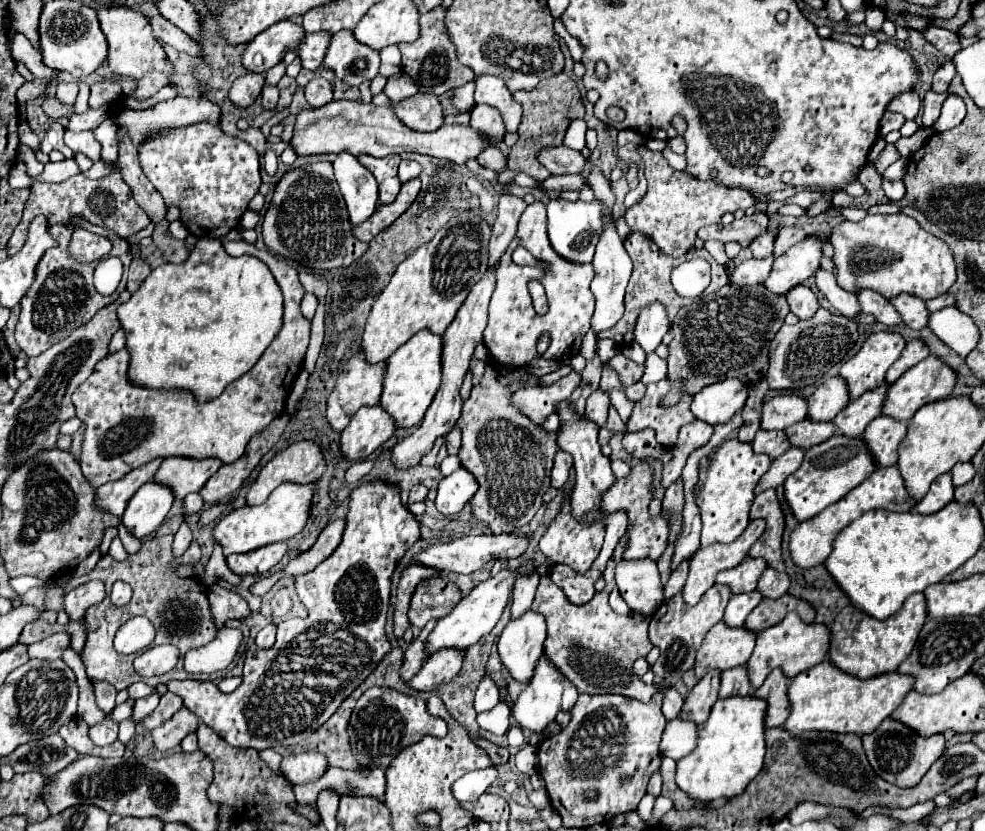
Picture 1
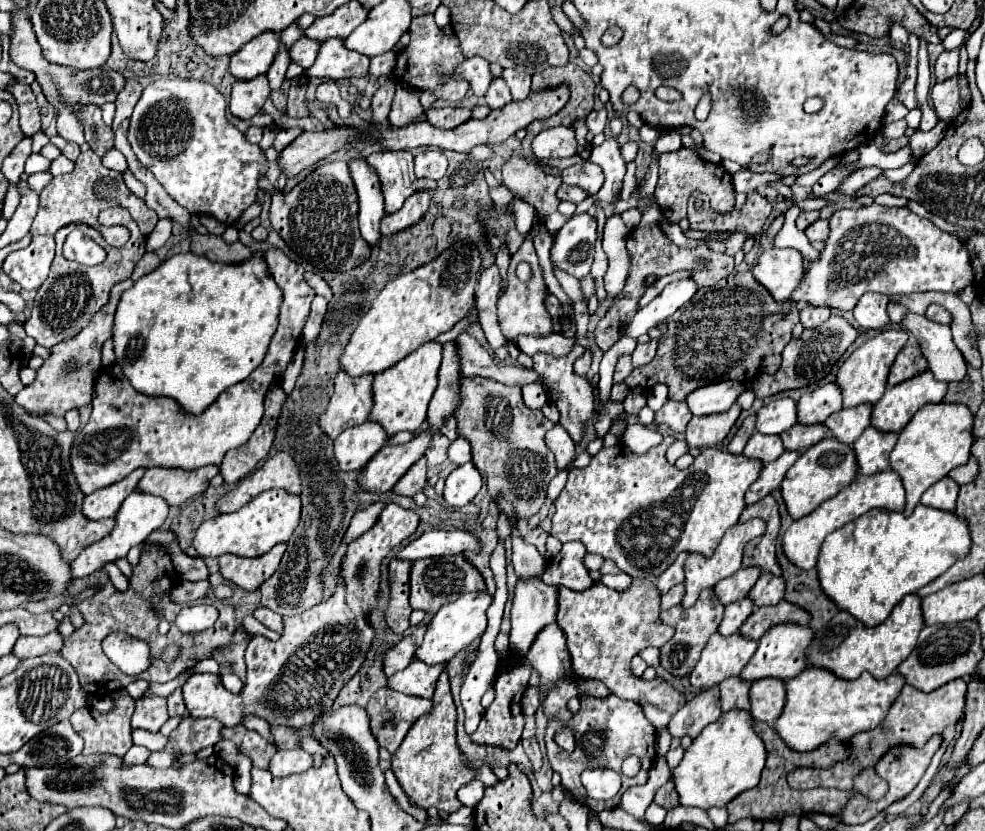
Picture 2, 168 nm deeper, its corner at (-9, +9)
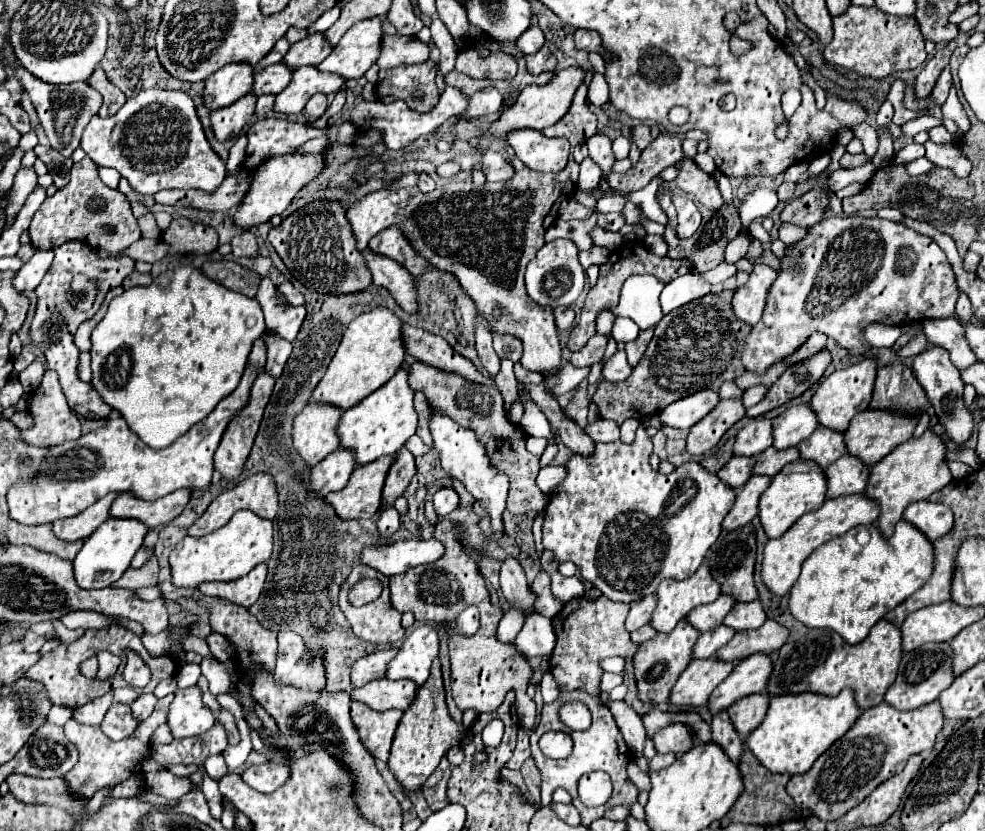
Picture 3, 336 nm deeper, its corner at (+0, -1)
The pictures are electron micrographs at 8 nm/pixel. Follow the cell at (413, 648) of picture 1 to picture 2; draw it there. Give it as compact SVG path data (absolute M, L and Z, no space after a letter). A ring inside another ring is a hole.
M422 624L422 626L414 628L412 634L404 636L404 638L400 640L400 644L396 644L394 648L390 648L390 650L384 654L384 672L386 672L386 676L392 676L392 674L408 668L408 664L414 660L414 652L416 652L416 648L420 646L420 640L424 638L426 626L428 626L428 624Z

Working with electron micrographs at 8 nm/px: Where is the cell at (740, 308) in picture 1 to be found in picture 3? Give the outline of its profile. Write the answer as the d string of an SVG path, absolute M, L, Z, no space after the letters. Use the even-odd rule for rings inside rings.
M723 290L719 294L707 294L665 314L655 328L645 356L633 368L631 376L623 382L599 382L593 394L599 416L617 422L617 426L629 418L643 420L679 398L705 388L719 390L721 382L741 376L745 372L741 364L741 352L751 326L735 318L731 310L731 298L733 290Z

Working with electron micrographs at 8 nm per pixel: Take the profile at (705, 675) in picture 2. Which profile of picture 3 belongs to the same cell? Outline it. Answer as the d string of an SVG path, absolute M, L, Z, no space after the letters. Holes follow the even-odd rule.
M691 660L669 694L669 704L675 706L705 706L713 688L719 686L733 670L733 664L707 660Z

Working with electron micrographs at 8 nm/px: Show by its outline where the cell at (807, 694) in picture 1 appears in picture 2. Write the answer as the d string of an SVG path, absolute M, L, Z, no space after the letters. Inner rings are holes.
M806 668L786 682L786 706L774 728L790 748L800 752L808 752L832 736L850 740L854 734L872 730L884 720L892 700L896 700L896 694L900 694L904 684L906 680L898 672L882 680L868 672L856 680L844 680L826 668Z

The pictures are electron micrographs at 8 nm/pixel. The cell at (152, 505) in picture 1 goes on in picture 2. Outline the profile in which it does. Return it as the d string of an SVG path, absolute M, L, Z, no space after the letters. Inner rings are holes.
M132 492L132 496L128 496L122 504L122 508L118 510L116 514L116 528L100 542L88 546L74 562L70 562L70 572L72 572L72 578L84 578L84 576L90 576L92 572L96 572L98 568L102 568L106 562L114 562L116 558L124 558L128 554L130 548L134 546L140 546L146 536L154 530L158 530L166 516L168 516L168 502L160 500L160 496L148 496L146 492Z

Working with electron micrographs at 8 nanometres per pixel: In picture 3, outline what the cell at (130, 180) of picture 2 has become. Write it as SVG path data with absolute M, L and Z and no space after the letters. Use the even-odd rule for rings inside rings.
M153 214L141 216L141 218L139 218L139 226L141 226L141 232L143 232L145 238L159 238L159 236L161 236L161 232L159 232L159 228L157 228L157 224L155 224Z

